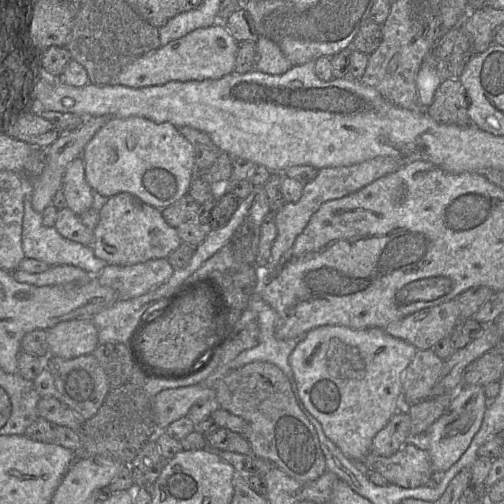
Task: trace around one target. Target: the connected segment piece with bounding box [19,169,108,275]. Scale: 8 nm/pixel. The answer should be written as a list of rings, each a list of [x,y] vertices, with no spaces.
[[[24,169],[19,172],[24,194],[24,217],[22,225],[22,246],[25,258],[37,259],[50,267],[57,265],[72,265],[90,273],[98,275],[108,265],[105,260],[97,258],[93,247],[69,240],[63,237],[55,227],[46,227],[42,222],[42,215],[35,211],[32,205],[33,183],[26,177]]]

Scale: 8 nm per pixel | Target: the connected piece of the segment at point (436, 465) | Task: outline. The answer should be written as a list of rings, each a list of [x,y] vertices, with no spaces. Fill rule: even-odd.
[[[461,385],[454,393],[448,409],[435,421],[424,435],[418,438],[427,449],[434,473],[446,472],[466,452],[479,431],[487,409],[485,388],[478,385]]]

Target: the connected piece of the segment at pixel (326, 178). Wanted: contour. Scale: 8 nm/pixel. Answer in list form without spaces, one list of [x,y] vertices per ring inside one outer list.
[[[379,156],[358,164],[343,167],[323,168],[318,170],[314,180],[304,185],[303,194],[298,202],[285,203],[285,205],[274,214],[277,226],[277,236],[271,248],[271,257],[265,268],[260,268],[266,277],[272,276],[274,267],[278,265],[281,257],[292,248],[297,236],[307,226],[311,216],[320,206],[330,200],[339,199],[360,190],[373,181],[396,172],[409,161],[400,158]]]

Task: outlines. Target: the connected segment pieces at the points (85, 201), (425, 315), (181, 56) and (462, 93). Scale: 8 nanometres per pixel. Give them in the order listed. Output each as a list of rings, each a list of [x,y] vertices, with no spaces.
[[[81,157],[74,159],[66,169],[62,189],[67,207],[81,215],[93,205],[92,188],[86,181],[85,165]]]
[[[458,299],[424,308],[389,324],[384,330],[395,338],[414,345],[418,350],[433,349],[444,338],[450,338],[461,321]]]
[[[224,23],[196,29],[184,37],[149,52],[122,69],[114,84],[130,88],[163,85],[171,81],[203,81],[222,78],[235,72],[238,41]]]
[[[459,79],[443,80],[435,92],[432,103],[424,109],[440,124],[457,126],[471,124],[466,91]]]

